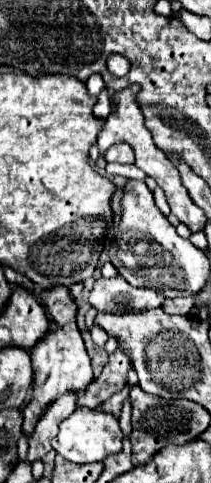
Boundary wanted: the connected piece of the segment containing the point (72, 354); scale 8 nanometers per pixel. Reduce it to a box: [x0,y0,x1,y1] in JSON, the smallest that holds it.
[23,287,93,435]

